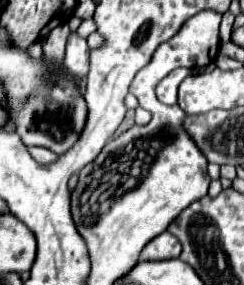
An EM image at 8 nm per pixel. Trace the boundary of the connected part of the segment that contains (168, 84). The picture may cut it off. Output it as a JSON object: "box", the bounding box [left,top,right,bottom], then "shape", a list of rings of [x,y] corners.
{"box":[157,68,191,106],"shape":[[[177,68],[177,70],[173,70],[167,78],[163,78],[163,80],[159,82],[159,86],[157,86],[157,98],[159,98],[159,102],[163,102],[163,104],[167,104],[167,106],[177,104],[175,92],[177,92],[181,80],[187,78],[189,74],[191,74],[189,68]]]}

